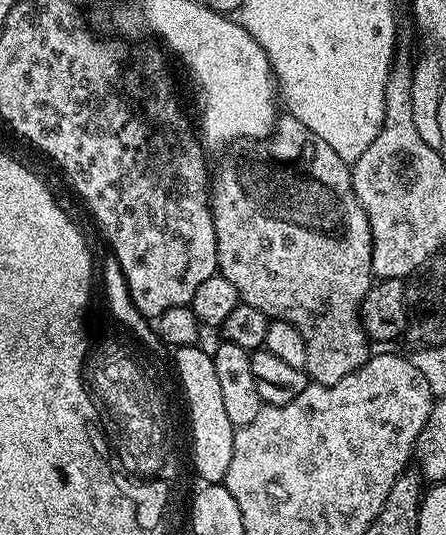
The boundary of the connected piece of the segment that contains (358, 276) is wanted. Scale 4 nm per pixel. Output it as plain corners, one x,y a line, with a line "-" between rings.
290,116
280,117
275,123
275,129
271,131
269,137
262,140
252,141
244,150
239,150
236,154
228,153
223,163
219,166
219,171
214,171
213,183
211,186
211,215
215,225
215,235
217,236
217,256
219,257
218,273
222,274
233,288
237,288
240,302
249,304
257,308
257,312
265,312
269,320
276,322
288,322
305,336
305,364
307,365
308,379
316,386
332,386
337,384
337,380
345,380
349,372
361,368
366,364
369,357
369,339
363,331
363,322
359,319
359,309
373,284
371,272
371,257
373,256
373,244
371,243
371,229
369,228
369,216
365,216
365,210
357,200
353,192
353,180
351,179
351,166
321,136
313,136
301,120

